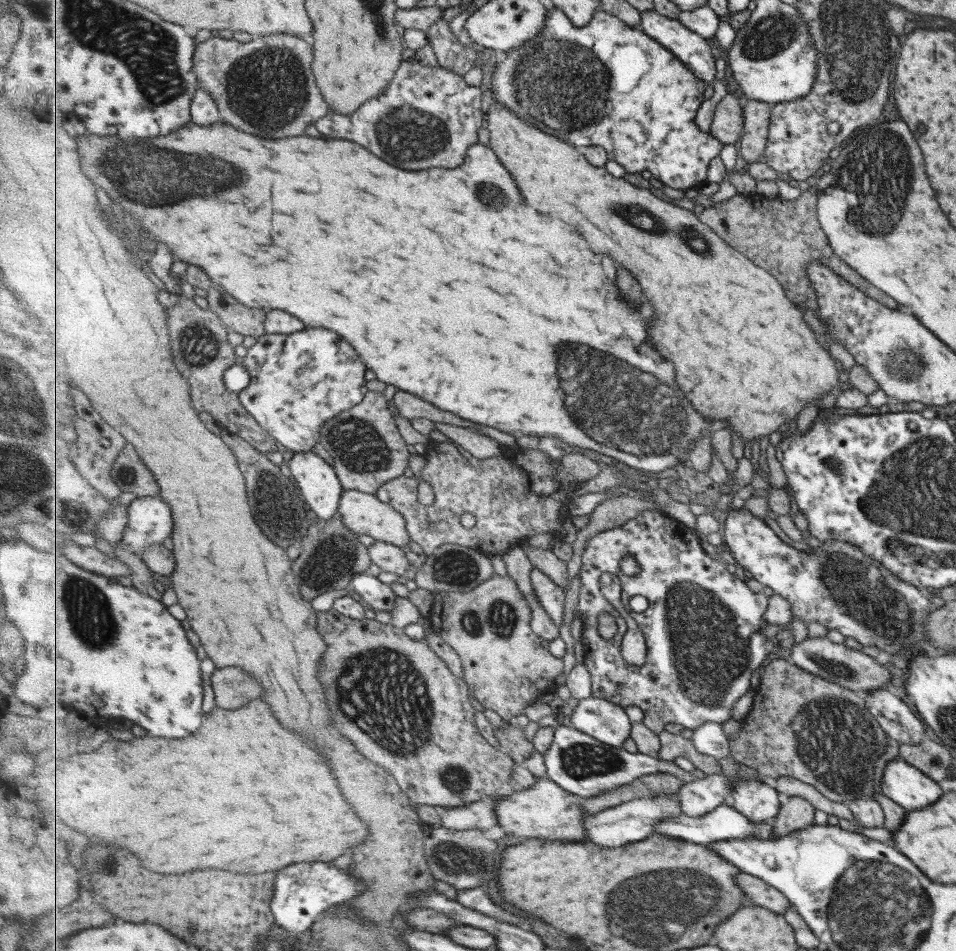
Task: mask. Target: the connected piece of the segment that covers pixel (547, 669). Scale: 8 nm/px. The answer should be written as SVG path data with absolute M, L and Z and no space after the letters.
M495 574L470 592L437 591L433 595L434 602L428 618L431 626L459 656L471 695L481 705L495 711L504 722L511 722L541 695L553 691L555 678L563 674L563 661L543 648L543 639L532 629L533 610L511 576Z

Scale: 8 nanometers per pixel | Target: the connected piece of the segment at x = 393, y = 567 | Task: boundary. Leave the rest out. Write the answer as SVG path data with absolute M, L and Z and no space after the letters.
M381 540L369 546L370 557L374 564L385 572L392 572L398 576L405 576L409 572L409 558L401 548L395 544L389 544Z

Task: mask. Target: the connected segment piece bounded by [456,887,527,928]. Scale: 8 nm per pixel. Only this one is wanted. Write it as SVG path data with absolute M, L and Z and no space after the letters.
M485 887L469 888L469 890L457 890L457 900L471 910L477 910L481 914L487 914L493 918L501 918L509 924L515 924L519 928L527 926L527 920L521 916L515 916L507 910L503 910L491 900L491 896L487 894Z

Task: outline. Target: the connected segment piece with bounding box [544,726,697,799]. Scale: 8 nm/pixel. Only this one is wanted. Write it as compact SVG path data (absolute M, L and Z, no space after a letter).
M558 726L556 728L553 745L544 754L544 764L549 779L561 785L561 788L567 792L585 799L597 797L619 786L638 783L638 778L645 776L645 774L669 772L679 776L684 784L697 780L689 771L682 770L669 760L653 758L640 751L634 754L627 752L623 748L605 744L605 742L572 726Z

